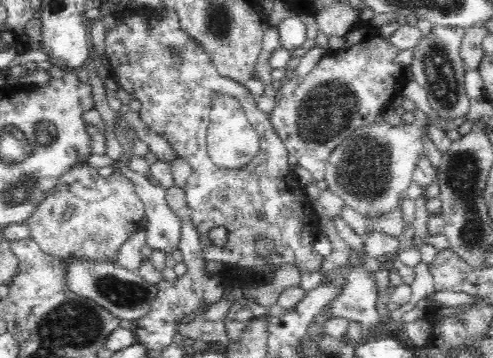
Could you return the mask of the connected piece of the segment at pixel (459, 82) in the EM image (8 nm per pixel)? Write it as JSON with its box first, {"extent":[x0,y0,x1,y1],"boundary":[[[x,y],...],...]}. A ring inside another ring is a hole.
{"extent":[411,25,470,119],"boundary":[[[433,25],[430,33],[422,37],[422,41],[413,48],[411,67],[414,81],[426,91],[427,100],[433,111],[443,119],[459,119],[468,113],[470,98],[464,85],[465,63],[459,49],[464,29],[452,29]]]}

